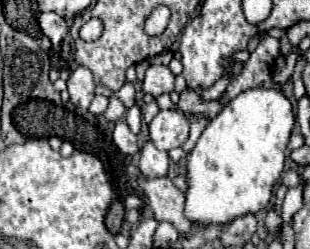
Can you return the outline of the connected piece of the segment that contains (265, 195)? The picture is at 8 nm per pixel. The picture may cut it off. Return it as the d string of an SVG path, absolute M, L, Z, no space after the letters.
M254 87L230 99L228 105L224 105L222 111L208 123L196 147L188 155L186 217L190 221L196 221L198 225L230 223L236 217L264 209L270 203L272 185L282 175L284 159L286 159L286 145L288 145L292 129L294 129L294 107L280 87Z

